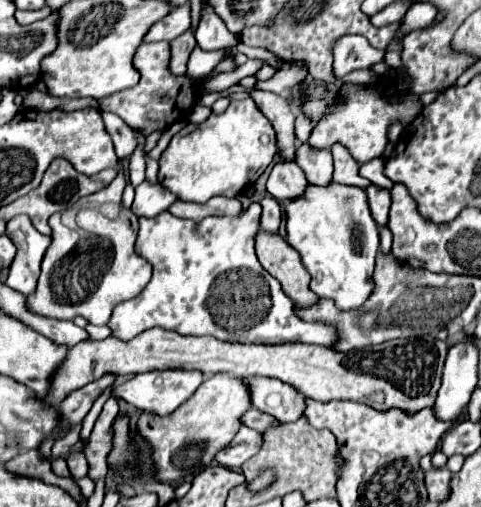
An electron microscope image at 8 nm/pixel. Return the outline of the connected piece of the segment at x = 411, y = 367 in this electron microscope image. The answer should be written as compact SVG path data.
M147 329L147 333L141 333L129 343L109 337L103 341L83 341L69 349L65 361L53 373L49 391L41 401L49 407L57 407L73 391L101 379L107 373L137 375L147 371L175 369L201 371L207 377L217 373L231 373L235 377L275 377L321 403L329 403L335 399L353 401L369 405L375 411L401 409L413 415L419 409L435 405L445 357L445 341L437 341L433 335L393 339L359 351L353 349L347 353L335 353L329 347L305 343L243 345L219 341L215 337L179 337L179 333L171 333L165 329Z

